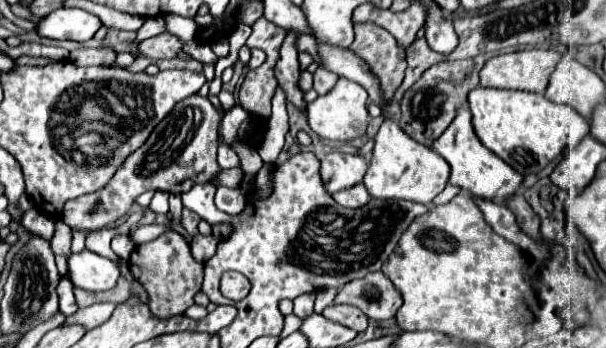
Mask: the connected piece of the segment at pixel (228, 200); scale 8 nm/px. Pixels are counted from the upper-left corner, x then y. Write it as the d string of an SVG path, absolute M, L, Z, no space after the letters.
M213 182L217 186L217 194L215 194L215 206L231 216L237 216L241 212L241 208L245 208L247 202L247 194L243 190L231 190L225 186L219 186L219 182Z

